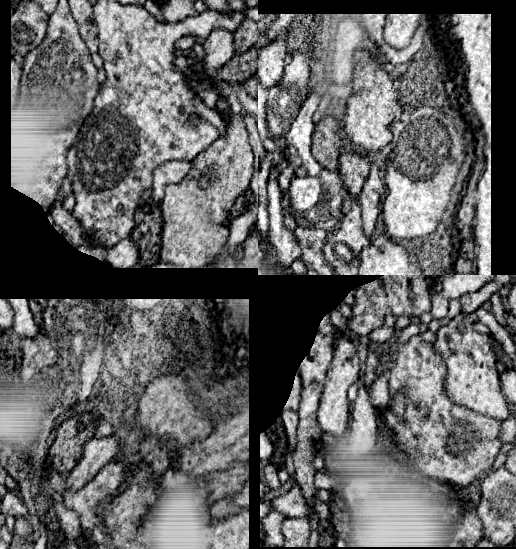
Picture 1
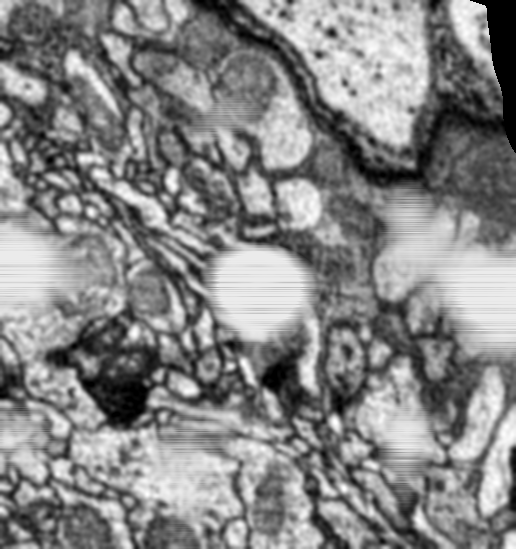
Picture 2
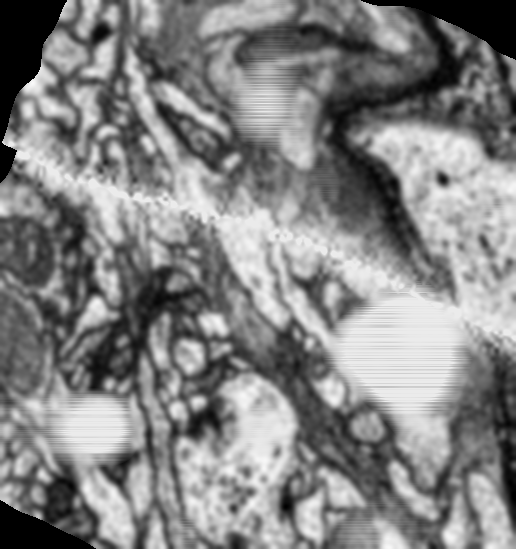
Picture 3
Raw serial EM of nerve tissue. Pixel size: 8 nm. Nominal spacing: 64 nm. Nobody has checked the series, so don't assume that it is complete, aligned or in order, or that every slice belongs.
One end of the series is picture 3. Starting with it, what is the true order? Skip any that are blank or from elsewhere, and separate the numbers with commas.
3, 1, 2

